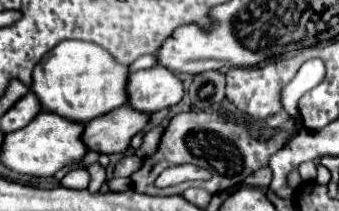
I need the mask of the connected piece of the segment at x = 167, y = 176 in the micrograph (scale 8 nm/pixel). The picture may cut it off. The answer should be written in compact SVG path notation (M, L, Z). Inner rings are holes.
M175 165L165 169L159 177L157 177L157 187L169 187L169 185L177 185L183 181L197 181L197 179L209 179L209 173L205 173L205 169L197 167L197 165Z

